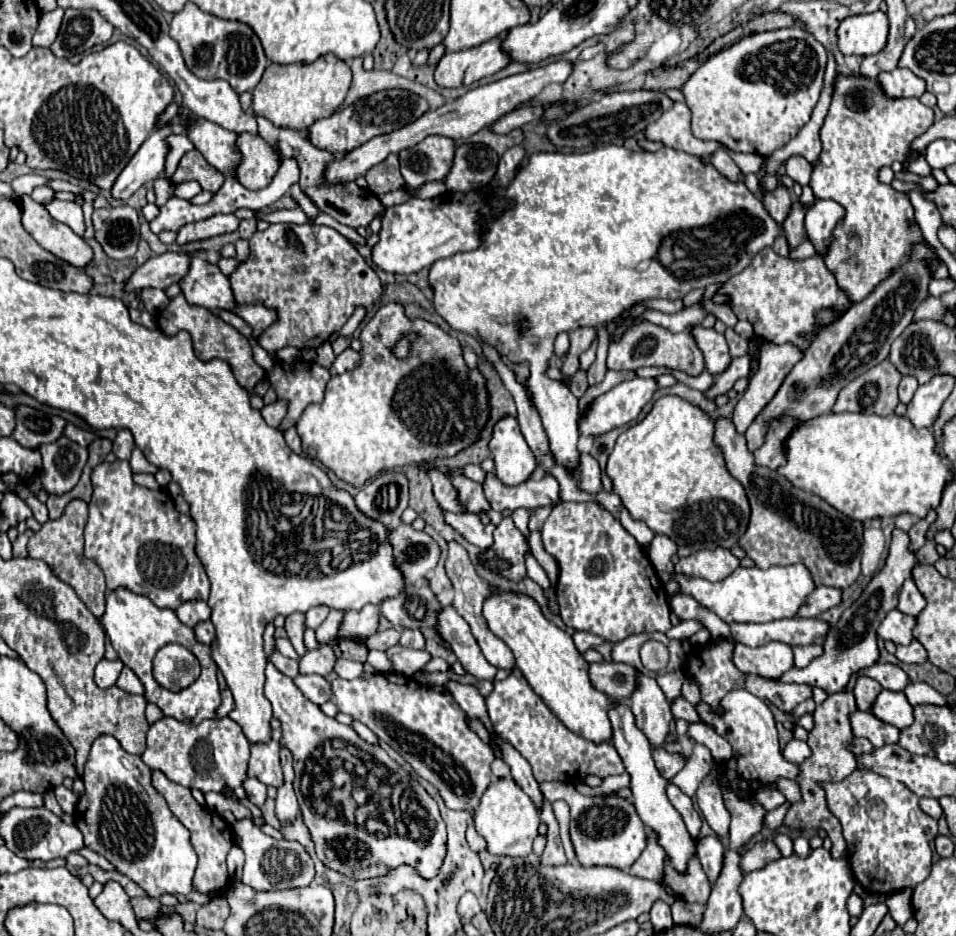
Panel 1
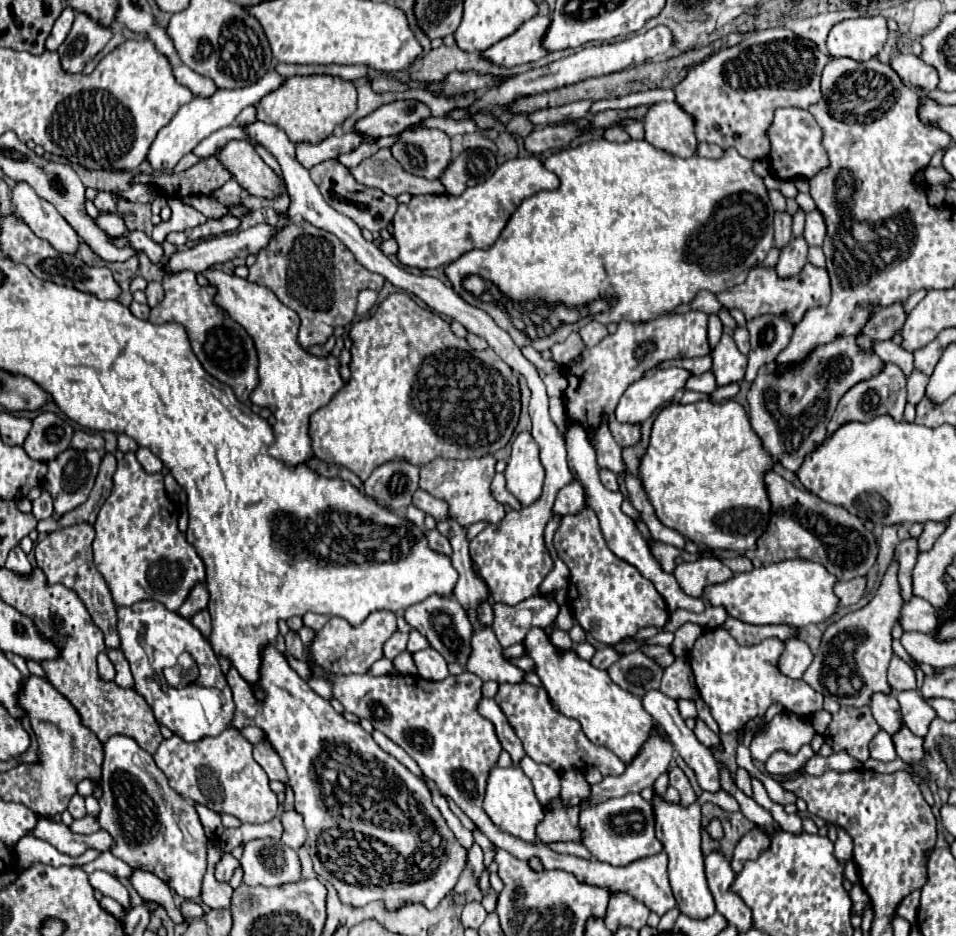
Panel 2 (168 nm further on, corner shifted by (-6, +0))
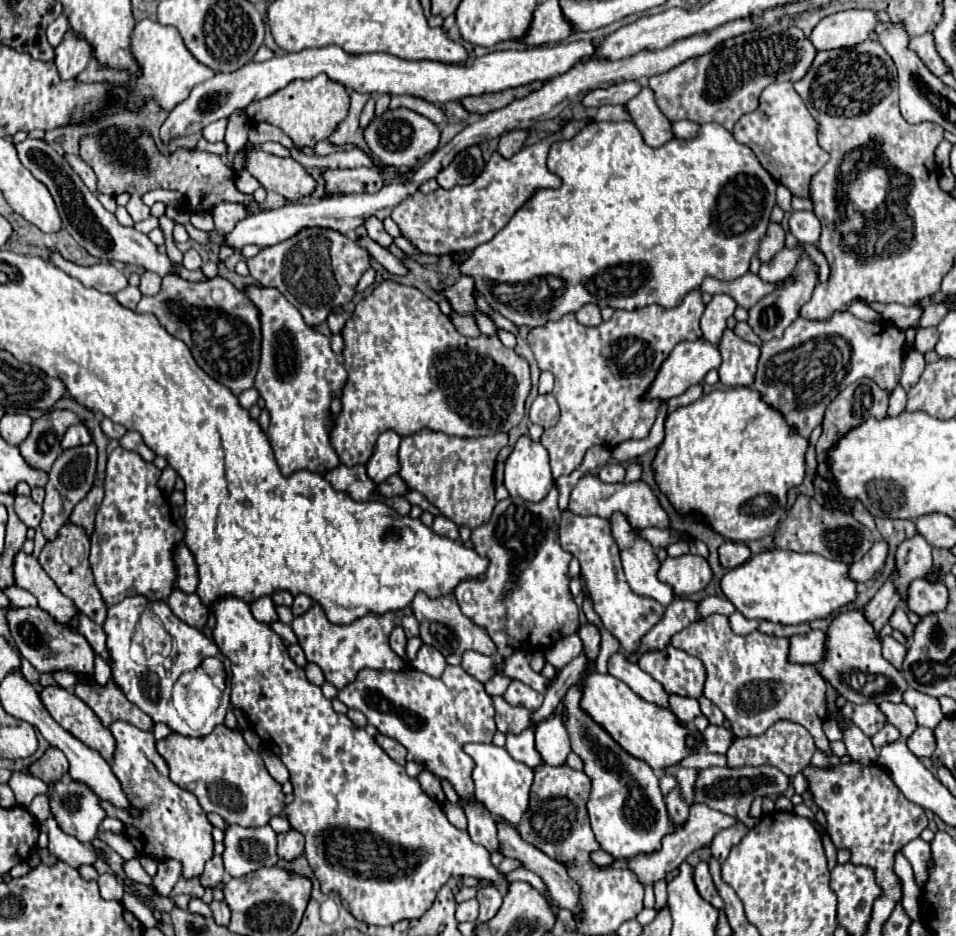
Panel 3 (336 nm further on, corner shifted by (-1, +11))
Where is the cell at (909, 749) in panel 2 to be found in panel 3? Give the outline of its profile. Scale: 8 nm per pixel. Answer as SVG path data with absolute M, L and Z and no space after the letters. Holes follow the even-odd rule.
M919 727L909 739L907 739L907 747L921 759L921 757L931 757L933 749L935 749L935 737L933 731L927 727Z

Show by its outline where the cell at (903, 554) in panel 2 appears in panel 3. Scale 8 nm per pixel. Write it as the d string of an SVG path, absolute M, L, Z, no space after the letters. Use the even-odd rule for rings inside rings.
M895 575L891 579L887 579L887 583L877 591L877 595L865 605L863 613L865 613L865 619L873 625L875 629L875 637L879 639L879 633L883 629L883 625L889 621L891 613L895 611L895 607L901 603L899 595L895 593Z

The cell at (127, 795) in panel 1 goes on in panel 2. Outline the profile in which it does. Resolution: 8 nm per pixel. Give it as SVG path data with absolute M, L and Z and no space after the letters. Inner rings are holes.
M116 734L104 742L102 790L98 824L114 840L110 852L134 870L156 874L184 900L198 898L206 874L208 838L204 828L194 806L170 788L152 756L132 738Z

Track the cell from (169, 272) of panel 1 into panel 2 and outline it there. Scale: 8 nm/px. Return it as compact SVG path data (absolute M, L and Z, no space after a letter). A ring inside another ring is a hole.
M256 224L244 232L232 232L232 234L222 234L222 236L216 236L216 238L208 238L204 242L198 242L196 246L190 246L190 248L184 248L184 250L178 250L174 252L168 262L162 266L166 274L174 274L174 272L184 272L184 270L192 270L192 272L204 272L206 268L212 268L214 264L222 264L226 260L232 260L236 256L242 256L246 258L248 254L256 254L258 250L262 250L268 240L278 232L278 228L274 226L268 226L268 224Z

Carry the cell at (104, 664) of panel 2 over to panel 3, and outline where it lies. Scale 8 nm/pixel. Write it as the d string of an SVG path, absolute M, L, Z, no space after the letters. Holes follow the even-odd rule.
M11 607L5 611L9 629L13 635L13 641L19 649L19 653L33 665L37 673L57 673L57 671L69 671L69 673L81 673L81 675L93 675L93 649L87 643L87 639L79 633L69 631L67 627L59 625L49 613L43 609L27 607Z

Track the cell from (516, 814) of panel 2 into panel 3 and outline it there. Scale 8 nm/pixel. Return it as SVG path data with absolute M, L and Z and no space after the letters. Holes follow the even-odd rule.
M467 743L463 751L473 757L473 783L475 783L475 799L481 801L493 815L501 815L509 823L517 825L529 803L529 787L533 783L533 771L521 761L513 761L505 747L497 747L493 743Z

